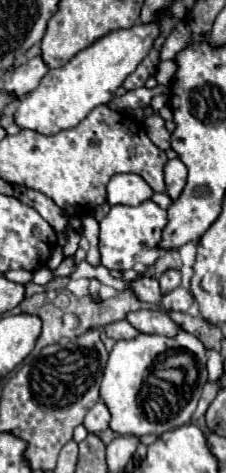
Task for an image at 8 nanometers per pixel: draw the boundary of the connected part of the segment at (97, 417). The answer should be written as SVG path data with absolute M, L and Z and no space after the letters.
M98 402L88 410L88 414L84 418L84 428L92 434L98 434L108 428L108 420L110 420L108 408L104 406L104 402Z

